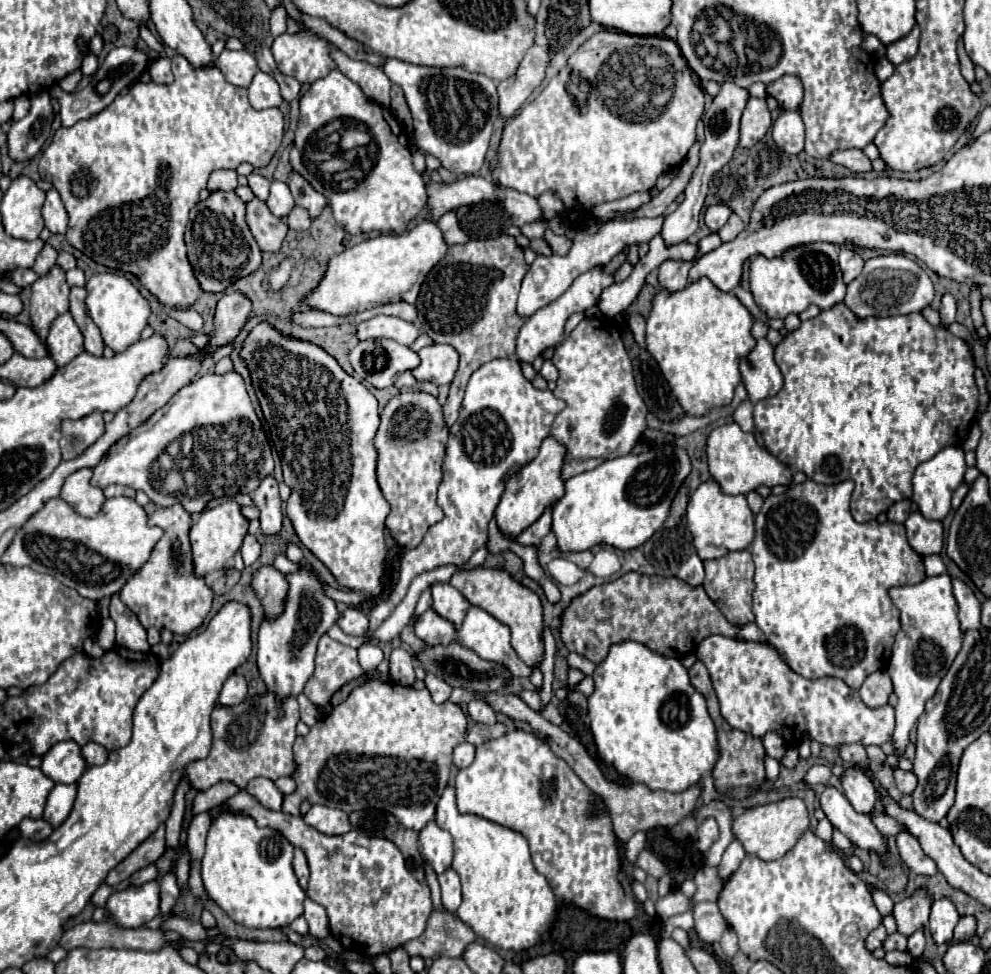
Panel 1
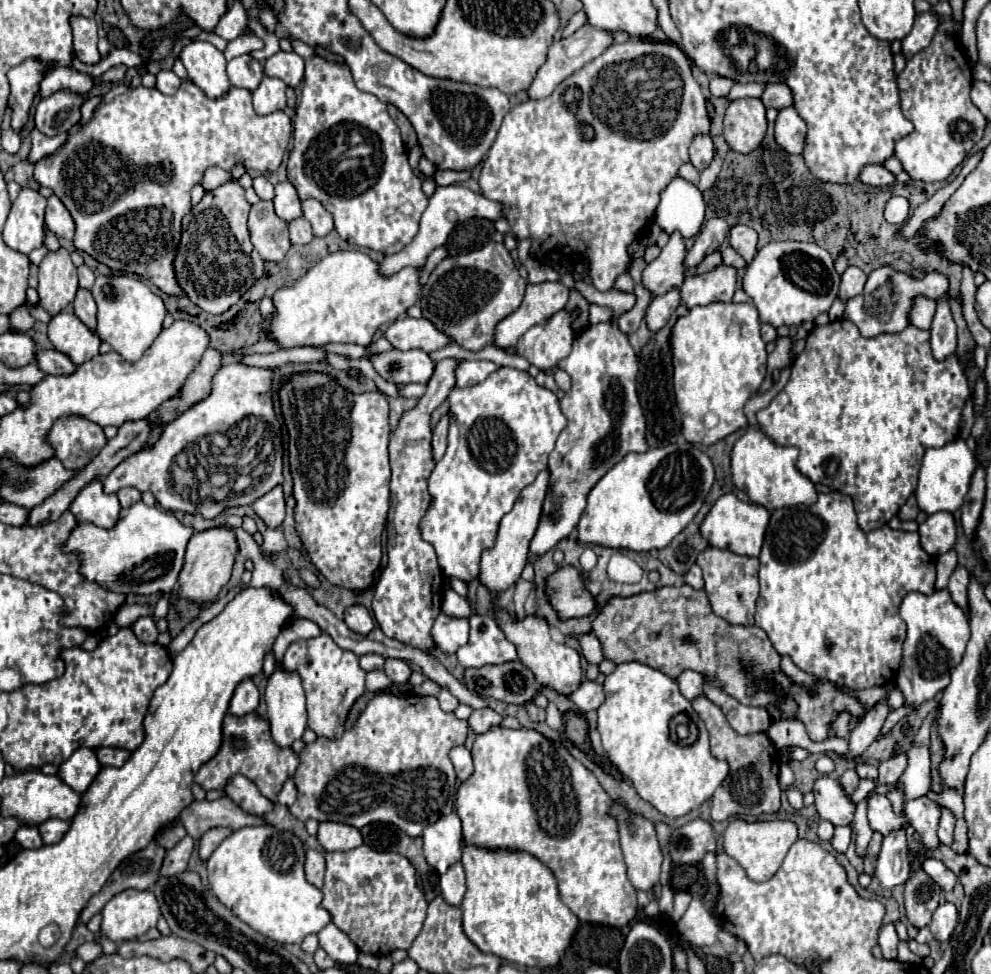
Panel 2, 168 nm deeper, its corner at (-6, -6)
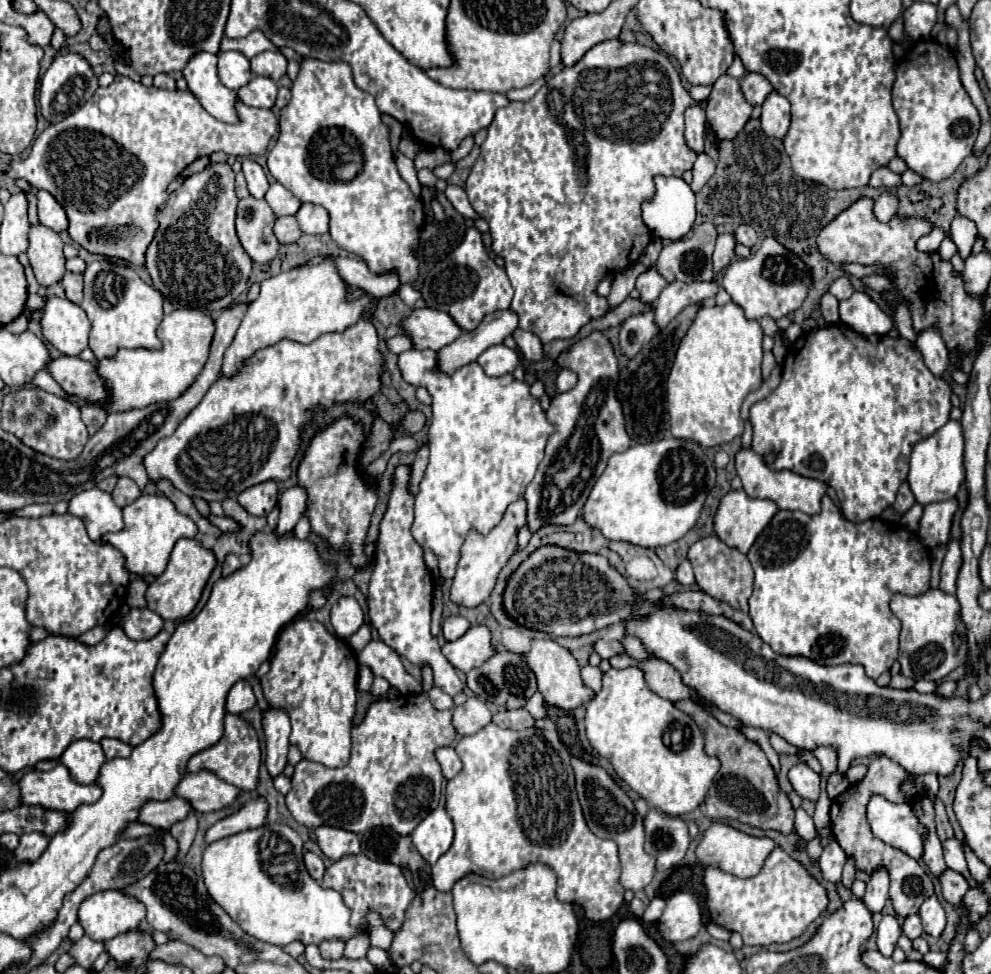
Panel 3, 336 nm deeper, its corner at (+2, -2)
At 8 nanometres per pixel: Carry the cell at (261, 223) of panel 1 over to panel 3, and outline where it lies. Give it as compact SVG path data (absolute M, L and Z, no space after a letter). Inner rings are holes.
M244 198L238 204L236 234L252 262L268 264L278 254L278 240L272 232L276 216L266 200Z

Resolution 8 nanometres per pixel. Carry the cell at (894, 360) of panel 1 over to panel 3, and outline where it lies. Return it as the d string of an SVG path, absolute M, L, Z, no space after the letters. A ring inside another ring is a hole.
M836 324L836 326L822 326L822 328L816 328L812 330L810 334L802 334L790 348L788 348L788 354L786 354L786 360L784 360L784 366L782 366L782 380L778 384L778 388L768 396L764 398L762 402L756 402L752 408L750 408L750 422L754 426L754 438L752 438L752 450L760 456L766 456L766 454L778 454L768 466L772 470L792 470L800 476L806 476L806 478L816 478L816 480L822 480L826 482L828 486L834 488L836 492L836 498L842 506L842 512L844 516L850 520L850 522L866 522L866 520L872 520L872 518L878 518L886 508L892 506L894 498L896 498L896 492L898 492L898 486L900 482L906 480L906 474L908 474L908 460L910 460L910 452L912 452L912 446L924 438L928 438L928 434L934 434L940 426L944 426L944 422L950 420L950 386L942 380L942 378L936 378L924 364L922 360L922 354L906 340L906 338L890 338L890 336L880 336L876 342L872 342L870 338L854 332L852 328L844 326L844 324Z

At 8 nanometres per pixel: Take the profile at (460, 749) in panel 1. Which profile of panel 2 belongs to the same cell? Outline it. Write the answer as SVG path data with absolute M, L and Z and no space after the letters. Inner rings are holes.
M458 746L458 748L452 748L450 750L450 758L452 758L452 764L456 768L456 774L458 774L458 780L466 780L472 772L474 772L474 764L472 764L472 754L466 746Z

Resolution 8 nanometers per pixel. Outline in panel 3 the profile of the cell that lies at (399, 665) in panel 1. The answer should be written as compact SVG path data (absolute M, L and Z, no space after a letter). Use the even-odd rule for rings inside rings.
M370 640L366 648L358 654L358 662L362 666L368 666L374 676L382 676L384 680L388 680L390 686L398 688L402 694L422 692L420 682L406 672L400 656L382 640Z

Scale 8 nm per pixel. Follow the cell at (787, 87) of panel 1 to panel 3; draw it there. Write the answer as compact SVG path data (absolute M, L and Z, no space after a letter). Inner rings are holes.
M748 72L742 82L742 92L744 92L744 98L748 104L756 106L756 104L762 104L766 100L766 96L774 90L772 84L762 76L762 74L756 74L756 72Z

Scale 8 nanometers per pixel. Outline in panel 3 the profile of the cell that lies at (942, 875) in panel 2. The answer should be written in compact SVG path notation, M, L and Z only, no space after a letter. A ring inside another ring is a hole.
M948 870L948 874L944 874L944 878L940 878L940 886L942 886L944 900L952 906L962 906L964 896L970 890L968 882L954 870Z

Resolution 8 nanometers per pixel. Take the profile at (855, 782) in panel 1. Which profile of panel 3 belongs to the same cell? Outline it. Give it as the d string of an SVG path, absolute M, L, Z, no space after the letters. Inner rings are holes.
M874 796L868 804L868 824L872 834L884 844L902 850L914 860L922 858L926 826L920 824L910 804L892 804L886 798Z

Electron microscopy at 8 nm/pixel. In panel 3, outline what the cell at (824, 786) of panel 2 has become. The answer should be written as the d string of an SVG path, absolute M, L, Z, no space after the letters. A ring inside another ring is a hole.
M796 764L788 772L788 780L792 782L792 786L794 786L798 796L808 798L808 800L818 800L820 776L812 768L808 768L804 764Z

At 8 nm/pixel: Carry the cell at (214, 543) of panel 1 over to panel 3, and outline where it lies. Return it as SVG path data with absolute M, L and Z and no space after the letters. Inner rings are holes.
M182 538L176 542L166 570L154 578L154 582L146 590L146 608L156 612L162 620L180 620L186 618L194 606L200 600L200 594L216 566L216 558L212 558L212 552L204 546L200 546L196 540Z

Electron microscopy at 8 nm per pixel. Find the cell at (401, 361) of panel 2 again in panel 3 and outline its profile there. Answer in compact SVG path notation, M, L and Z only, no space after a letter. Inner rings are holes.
M408 350L408 352L402 352L400 354L400 360L398 360L398 366L402 370L402 376L408 384L412 386L424 386L430 396L432 396L432 422L430 422L430 430L428 430L428 444L430 444L430 464L426 468L426 474L420 482L420 492L416 496L416 502L414 502L414 524L412 524L412 536L414 540L422 546L422 548L430 548L436 556L438 556L438 562L440 562L440 576L444 580L452 580L452 574L456 572L456 562L460 558L460 546L464 542L464 536L468 534L470 528L482 532L482 534L488 534L488 530L492 530L504 516L506 508L516 502L518 498L524 496L524 490L528 486L528 482L534 478L534 472L536 472L536 466L542 462L544 458L544 446L546 446L546 440L550 438L552 434L552 424L546 420L546 412L542 410L540 402L536 398L530 396L530 386L526 382L518 382L512 378L512 374L506 374L506 376L498 376L498 378L490 378L484 374L482 366L478 362L470 362L462 368L458 368L452 376L446 374L446 372L440 372L438 370L438 354L434 350Z

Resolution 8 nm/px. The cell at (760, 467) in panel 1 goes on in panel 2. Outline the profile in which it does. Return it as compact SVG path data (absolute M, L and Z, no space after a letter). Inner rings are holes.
M748 428L742 438L738 438L730 452L730 476L736 490L748 494L748 498L768 510L796 506L796 504L812 504L816 502L814 484L800 474L796 468L798 450L776 446L764 432L756 428Z

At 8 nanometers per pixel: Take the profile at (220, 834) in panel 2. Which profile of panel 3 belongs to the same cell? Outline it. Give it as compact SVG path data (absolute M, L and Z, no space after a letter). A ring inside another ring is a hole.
M254 798L250 802L246 802L238 812L234 812L232 816L226 816L222 820L218 820L208 832L206 832L206 842L212 844L220 838L244 832L244 830L252 830L252 828L260 828L264 826L268 820L268 802L264 798Z

